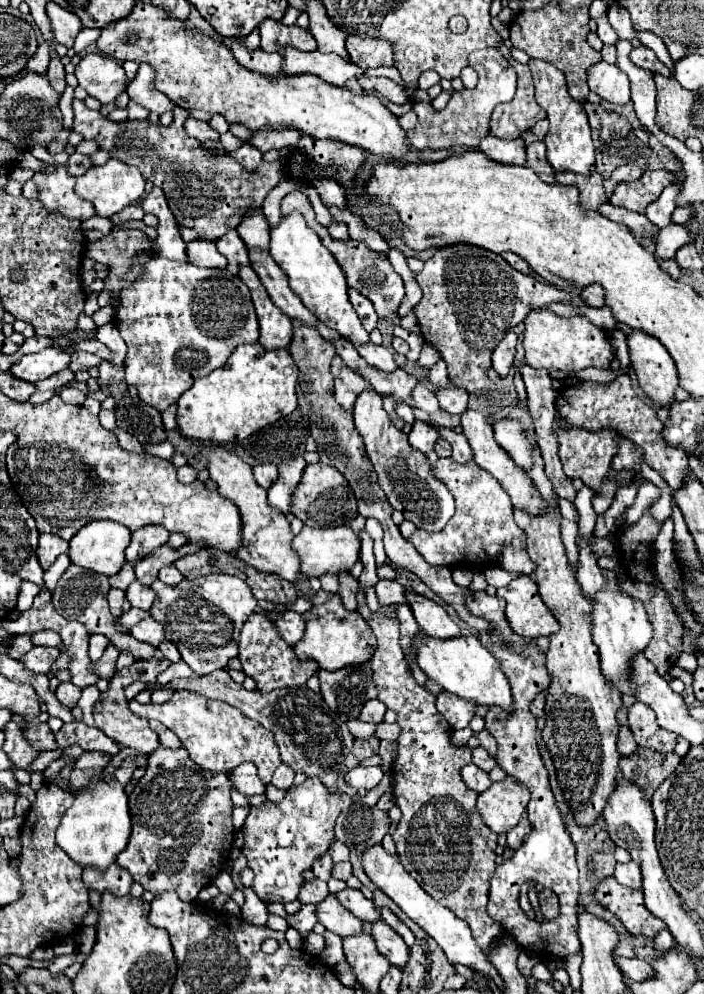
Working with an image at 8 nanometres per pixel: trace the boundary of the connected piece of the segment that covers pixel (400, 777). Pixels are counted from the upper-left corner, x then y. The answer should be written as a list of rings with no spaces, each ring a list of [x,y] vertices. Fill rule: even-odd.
[[[379,605],[379,611],[371,613],[371,619],[367,621],[371,631],[377,637],[377,649],[375,657],[371,659],[373,669],[373,683],[379,691],[377,699],[387,705],[387,709],[393,709],[397,713],[397,723],[403,729],[397,745],[399,745],[399,757],[393,763],[393,795],[395,803],[401,809],[403,817],[397,825],[397,831],[393,833],[399,861],[405,867],[405,871],[441,905],[451,909],[457,917],[467,921],[471,925],[473,937],[477,945],[483,951],[489,951],[491,941],[501,933],[501,925],[487,915],[487,891],[489,891],[489,879],[495,871],[495,847],[497,847],[497,835],[481,821],[475,801],[477,793],[471,791],[463,779],[461,779],[461,767],[471,763],[471,749],[469,747],[455,747],[451,743],[451,727],[447,725],[445,717],[435,709],[435,695],[431,695],[427,689],[419,687],[413,679],[411,671],[405,665],[403,649],[399,645],[399,619],[395,617],[393,605]]]

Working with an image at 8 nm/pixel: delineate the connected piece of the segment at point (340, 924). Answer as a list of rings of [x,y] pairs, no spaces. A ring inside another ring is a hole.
[[[329,895],[317,905],[317,919],[321,925],[325,925],[327,931],[333,931],[341,937],[363,931],[361,921],[349,909],[343,909],[343,905],[339,905],[339,901],[333,895]]]

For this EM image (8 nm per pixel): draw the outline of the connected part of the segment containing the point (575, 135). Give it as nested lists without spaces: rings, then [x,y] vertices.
[[[531,59],[529,69],[535,79],[537,103],[547,111],[547,119],[551,123],[549,133],[543,139],[547,145],[547,159],[551,161],[551,167],[555,171],[573,171],[573,173],[587,177],[595,163],[595,149],[593,149],[593,141],[591,141],[589,121],[587,121],[587,115],[585,115],[581,103],[575,103],[575,99],[567,93],[563,71],[559,71],[551,63],[541,61],[541,59]]]

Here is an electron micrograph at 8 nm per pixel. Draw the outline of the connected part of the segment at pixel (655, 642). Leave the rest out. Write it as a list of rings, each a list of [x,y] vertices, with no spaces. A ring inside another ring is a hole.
[[[625,579],[619,583],[619,591],[639,599],[645,605],[649,621],[653,625],[653,639],[643,651],[643,655],[653,655],[651,661],[655,663],[657,671],[667,671],[667,661],[655,655],[679,655],[681,639],[683,639],[683,625],[675,615],[667,595],[663,589],[653,585],[643,585],[639,581]]]

